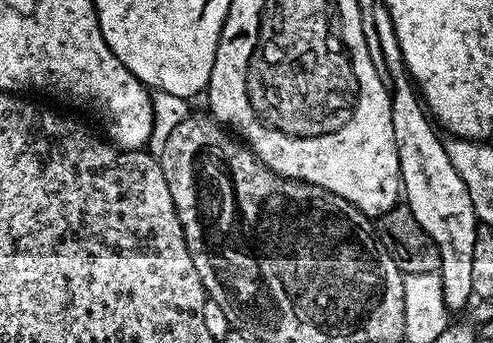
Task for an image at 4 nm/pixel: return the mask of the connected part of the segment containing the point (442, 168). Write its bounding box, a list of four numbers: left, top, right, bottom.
[379,42,477,314]

